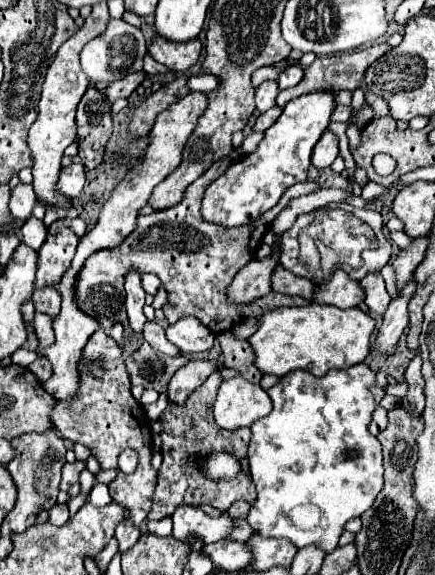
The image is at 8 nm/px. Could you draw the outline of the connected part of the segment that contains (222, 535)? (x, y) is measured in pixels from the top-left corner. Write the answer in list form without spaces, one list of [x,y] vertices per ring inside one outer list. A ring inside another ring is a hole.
[[[180,505],[178,511],[172,513],[172,521],[172,537],[180,541],[186,541],[188,535],[198,533],[200,537],[206,537],[206,543],[214,543],[226,539],[234,529],[234,519],[228,513],[222,513],[220,517],[210,517],[200,507],[192,505]]]

